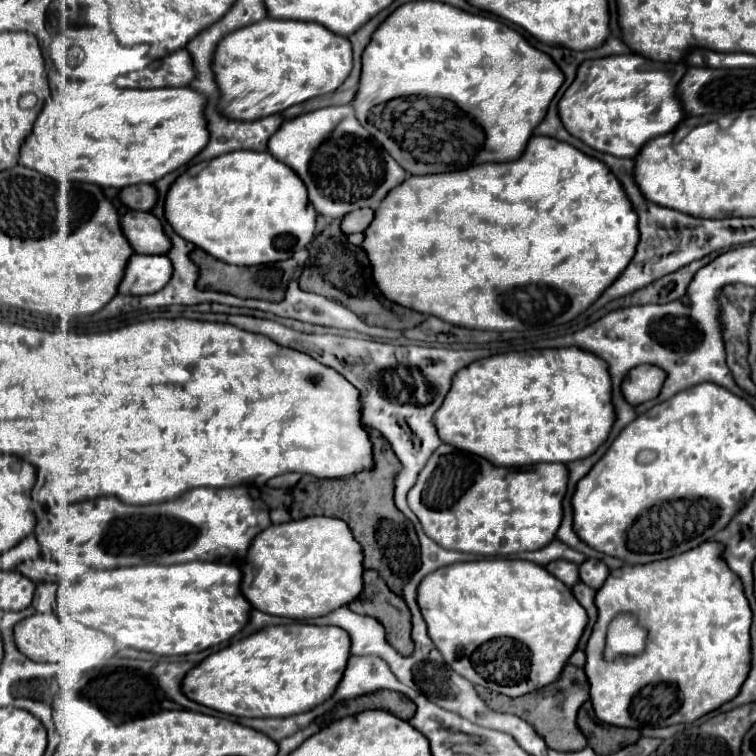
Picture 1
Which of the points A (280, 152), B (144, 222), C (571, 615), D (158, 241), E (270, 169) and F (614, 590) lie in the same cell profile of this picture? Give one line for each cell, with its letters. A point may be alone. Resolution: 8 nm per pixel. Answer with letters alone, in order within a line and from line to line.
A
B D
C
E
F

